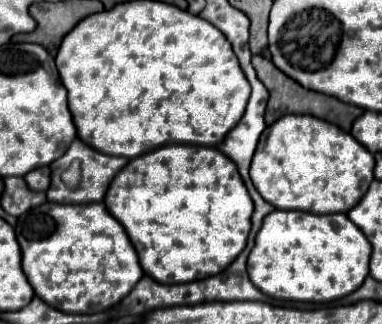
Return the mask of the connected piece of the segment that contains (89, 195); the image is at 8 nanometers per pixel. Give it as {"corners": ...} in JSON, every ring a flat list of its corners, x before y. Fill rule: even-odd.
{"corners":[[74,139,72,145,68,147,68,151,56,159,50,169,52,169,52,183,50,183,50,189,48,189,48,201,56,201,56,203,98,203,104,199,104,193,112,181,112,177,128,163,126,157,116,157,116,155,106,155,106,153,100,153,96,149,92,149,90,145,86,145,84,141,80,139],[78,159,82,163,82,177,80,177,80,185,76,189,70,189,64,181,62,181,62,171,74,161]]}

